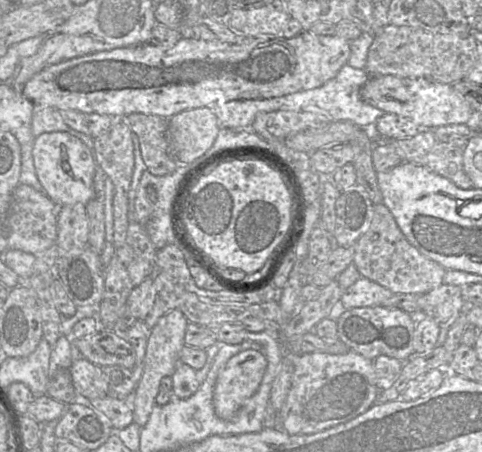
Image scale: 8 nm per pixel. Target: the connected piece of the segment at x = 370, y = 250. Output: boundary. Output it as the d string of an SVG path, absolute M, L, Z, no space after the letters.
M383 203L374 205L369 229L355 243L353 263L362 277L377 282L394 294L424 295L443 284L446 272L443 266L423 255L407 240Z

